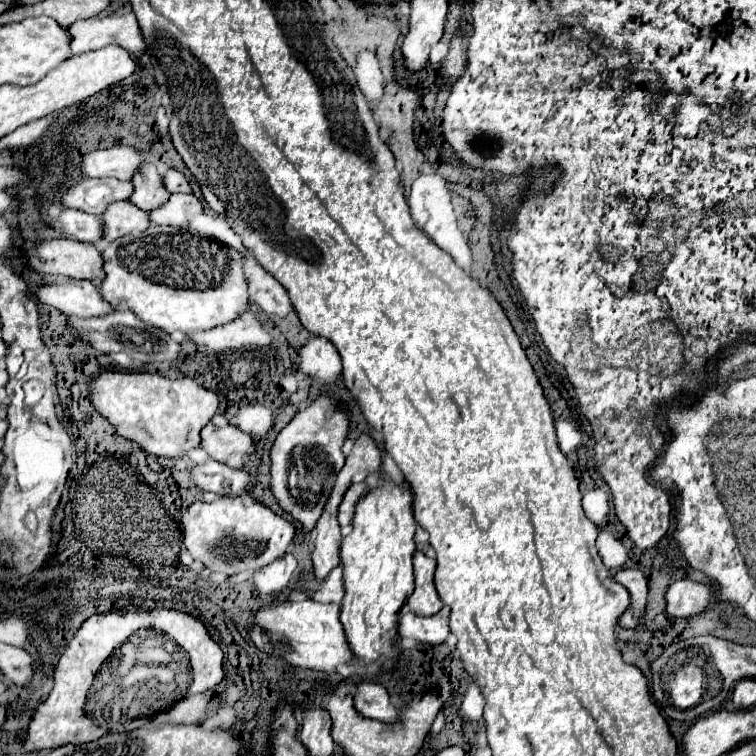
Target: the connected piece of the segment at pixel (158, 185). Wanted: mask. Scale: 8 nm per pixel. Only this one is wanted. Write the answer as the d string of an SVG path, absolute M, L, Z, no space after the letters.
M152 163L140 165L140 171L132 175L132 185L134 185L134 193L130 195L128 201L132 201L136 207L144 211L160 207L170 197L170 193L162 187L162 175Z

